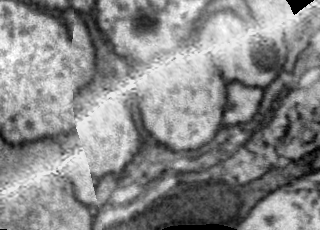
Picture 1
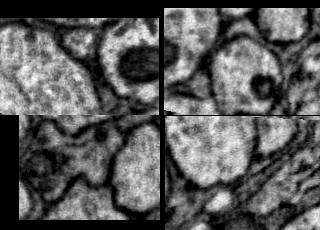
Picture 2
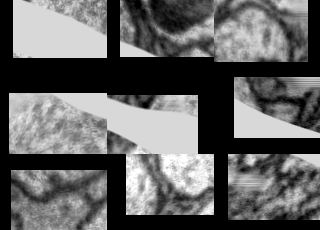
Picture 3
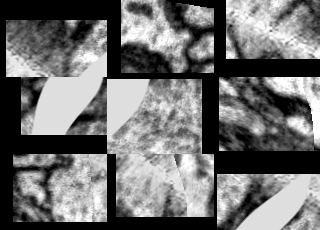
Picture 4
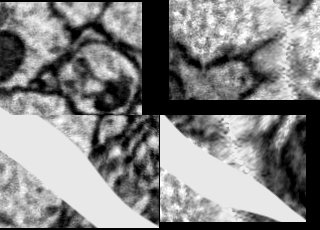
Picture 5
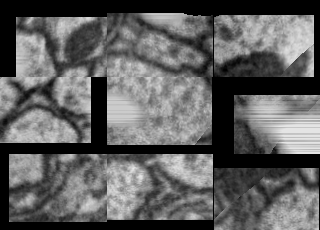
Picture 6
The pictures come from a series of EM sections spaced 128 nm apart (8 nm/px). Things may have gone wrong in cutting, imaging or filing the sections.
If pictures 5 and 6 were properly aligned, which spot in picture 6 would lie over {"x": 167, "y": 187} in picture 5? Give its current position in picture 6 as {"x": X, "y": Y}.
{"x": 123, "y": 69}

